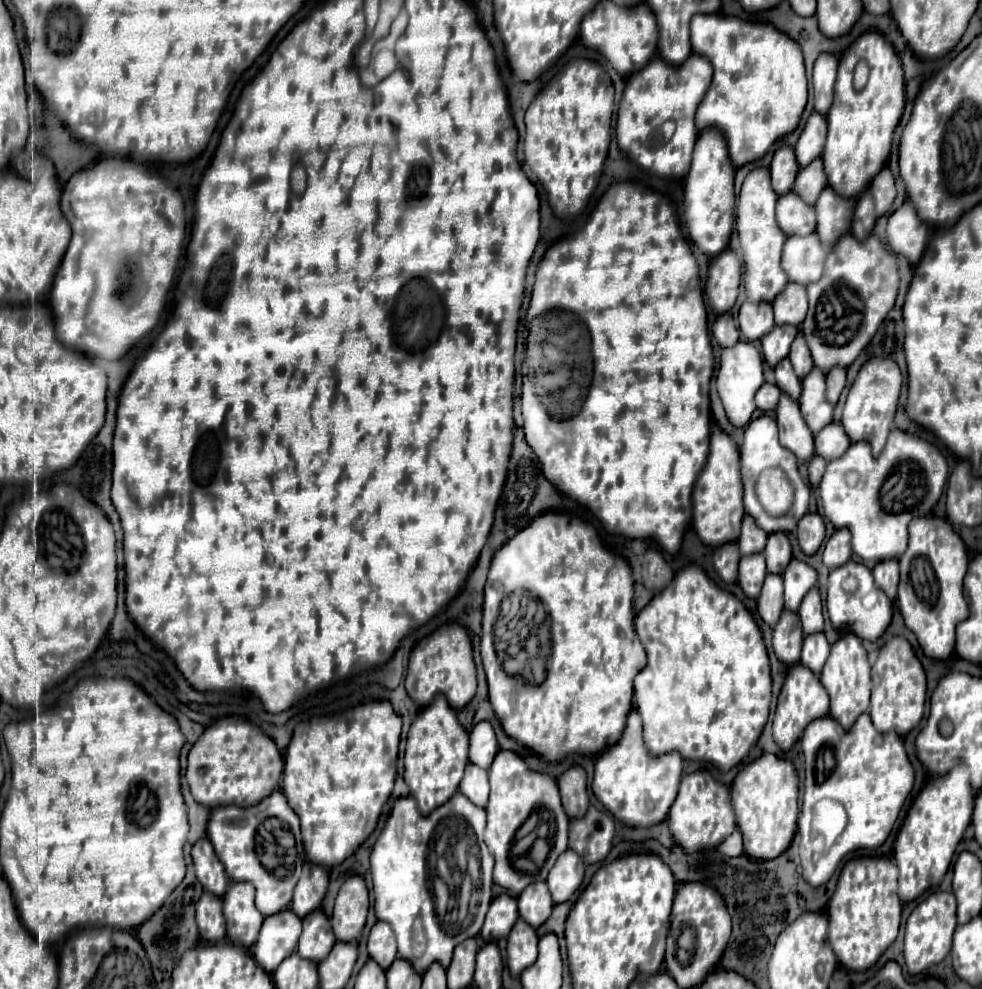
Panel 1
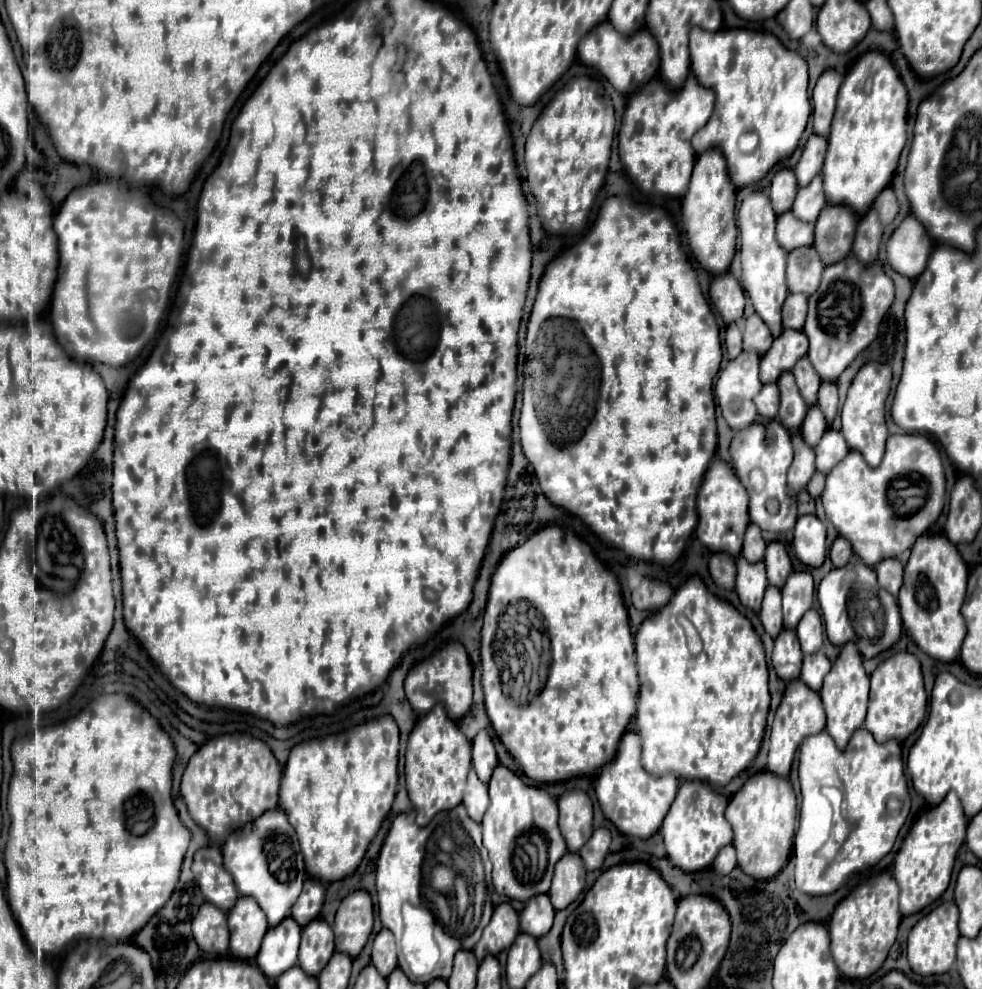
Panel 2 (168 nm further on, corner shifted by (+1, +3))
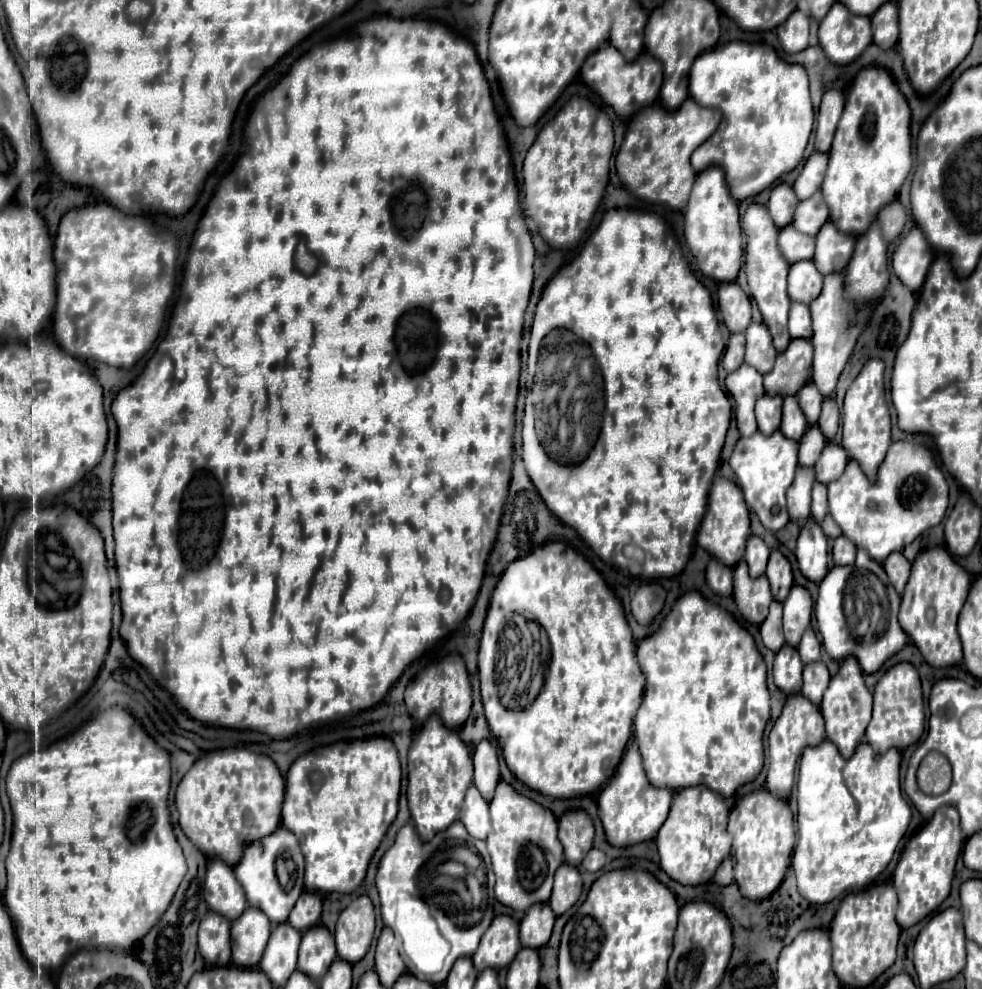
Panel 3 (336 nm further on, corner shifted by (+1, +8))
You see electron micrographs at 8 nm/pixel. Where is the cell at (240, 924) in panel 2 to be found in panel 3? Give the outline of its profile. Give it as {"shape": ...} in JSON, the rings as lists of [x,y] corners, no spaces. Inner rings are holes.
{"shape":[[[248,906],[246,912],[232,922],[232,962],[240,968],[252,968],[260,962],[270,938],[268,916]]]}

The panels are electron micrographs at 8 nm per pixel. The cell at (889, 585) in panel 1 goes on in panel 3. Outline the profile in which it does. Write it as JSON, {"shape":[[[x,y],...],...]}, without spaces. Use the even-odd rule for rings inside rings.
{"shape":[[[900,552],[890,554],[884,560],[884,570],[886,570],[886,574],[888,574],[888,578],[890,578],[890,582],[892,582],[892,586],[896,588],[898,594],[904,592],[904,586],[910,578],[910,568],[912,568],[912,564]]]}

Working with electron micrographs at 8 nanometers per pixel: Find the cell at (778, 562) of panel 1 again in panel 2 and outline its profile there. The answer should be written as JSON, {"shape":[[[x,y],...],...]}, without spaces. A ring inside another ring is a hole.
{"shape":[[[780,541],[768,543],[764,563],[766,563],[766,571],[768,571],[768,581],[774,587],[782,587],[786,583],[788,573],[792,571],[792,563],[786,553],[786,547]]]}

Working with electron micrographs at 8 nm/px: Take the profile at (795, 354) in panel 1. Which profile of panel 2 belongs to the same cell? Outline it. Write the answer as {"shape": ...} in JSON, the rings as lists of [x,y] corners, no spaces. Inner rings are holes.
{"shape":[[[800,357],[792,369],[794,377],[796,377],[796,385],[800,389],[800,395],[804,397],[804,401],[808,405],[816,403],[816,393],[818,393],[818,387],[822,383],[822,379],[816,375],[816,371],[812,371],[812,363],[808,363],[806,357]]]}

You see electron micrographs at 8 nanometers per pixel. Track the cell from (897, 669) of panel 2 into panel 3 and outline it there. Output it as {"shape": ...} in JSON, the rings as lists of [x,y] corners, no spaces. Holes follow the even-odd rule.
{"shape":[[[908,662],[892,666],[874,688],[874,714],[866,728],[866,742],[878,754],[888,752],[890,748],[908,748],[924,734],[924,720],[924,700],[916,668]]]}

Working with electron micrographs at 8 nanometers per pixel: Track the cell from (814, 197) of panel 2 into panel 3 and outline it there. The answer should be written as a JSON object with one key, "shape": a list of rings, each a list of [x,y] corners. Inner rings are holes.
{"shape":[[[816,192],[812,198],[800,202],[800,206],[796,208],[796,218],[792,226],[796,226],[796,230],[800,230],[802,234],[816,236],[824,222],[828,222],[828,206],[822,194]]]}

